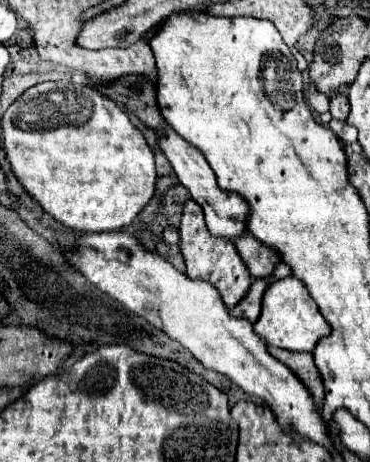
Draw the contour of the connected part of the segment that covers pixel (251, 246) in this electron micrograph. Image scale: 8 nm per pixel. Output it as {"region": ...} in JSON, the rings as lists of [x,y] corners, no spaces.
{"region":[[[243,234],[241,238],[235,238],[233,242],[253,278],[269,278],[275,266],[281,262],[275,250],[263,246],[251,234]]]}

